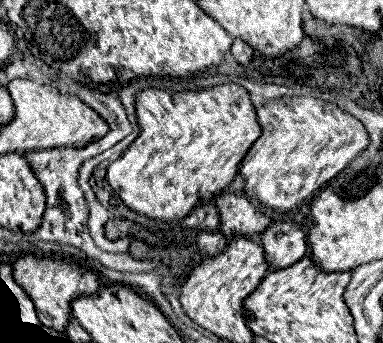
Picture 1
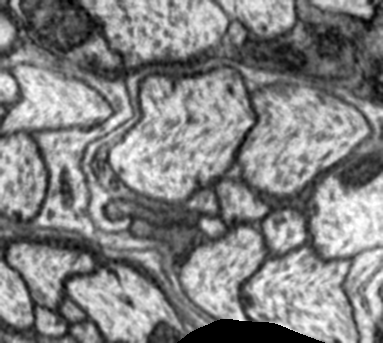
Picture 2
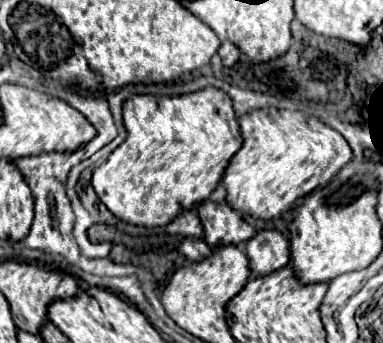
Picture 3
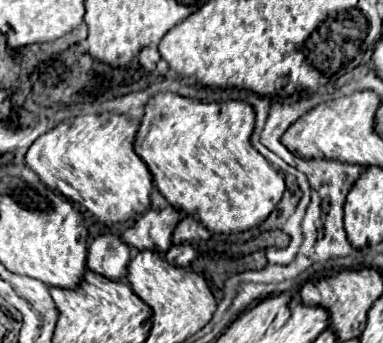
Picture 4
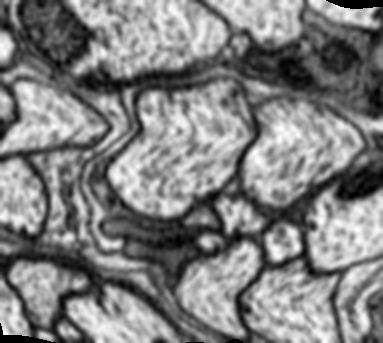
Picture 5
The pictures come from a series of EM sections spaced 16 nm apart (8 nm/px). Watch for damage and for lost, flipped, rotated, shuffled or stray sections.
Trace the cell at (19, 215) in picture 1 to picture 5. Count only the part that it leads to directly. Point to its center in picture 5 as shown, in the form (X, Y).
(8, 191)

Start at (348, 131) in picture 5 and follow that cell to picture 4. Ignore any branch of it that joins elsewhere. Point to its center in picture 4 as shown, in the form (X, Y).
(89, 159)

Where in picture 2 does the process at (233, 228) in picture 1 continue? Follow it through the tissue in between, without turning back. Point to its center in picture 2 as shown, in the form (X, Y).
(238, 205)

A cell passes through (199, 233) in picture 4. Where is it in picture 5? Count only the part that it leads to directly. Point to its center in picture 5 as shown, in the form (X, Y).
(204, 217)

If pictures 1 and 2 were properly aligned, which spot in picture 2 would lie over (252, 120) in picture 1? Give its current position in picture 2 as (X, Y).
(247, 107)

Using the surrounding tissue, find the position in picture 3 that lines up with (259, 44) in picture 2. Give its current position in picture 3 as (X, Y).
(252, 66)

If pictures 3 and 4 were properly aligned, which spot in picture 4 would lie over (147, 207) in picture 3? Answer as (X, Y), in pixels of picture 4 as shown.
(229, 213)

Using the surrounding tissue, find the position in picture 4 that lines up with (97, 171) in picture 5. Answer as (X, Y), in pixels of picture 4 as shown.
(293, 183)

